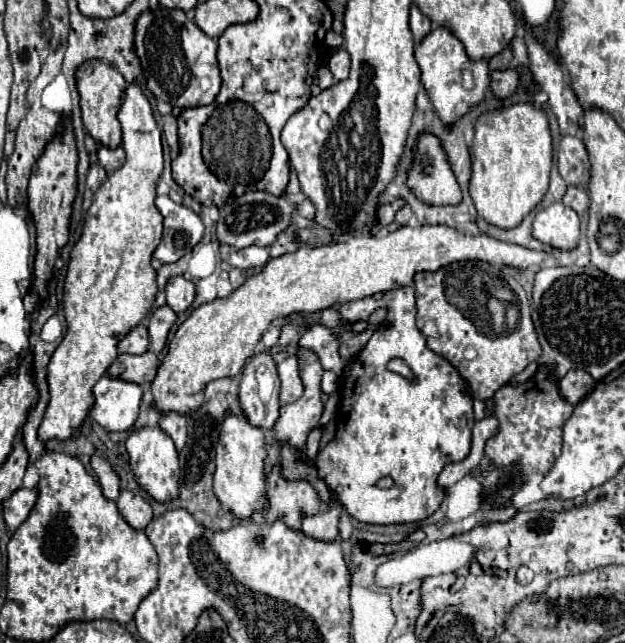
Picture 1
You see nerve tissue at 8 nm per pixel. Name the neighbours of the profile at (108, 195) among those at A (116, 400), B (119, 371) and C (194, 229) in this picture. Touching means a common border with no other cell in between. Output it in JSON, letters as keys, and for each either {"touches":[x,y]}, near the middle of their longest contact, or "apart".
{"A":{"touches":[92,393]},"B":{"touches":[111,363]},"C":{"touches":[162,226]}}

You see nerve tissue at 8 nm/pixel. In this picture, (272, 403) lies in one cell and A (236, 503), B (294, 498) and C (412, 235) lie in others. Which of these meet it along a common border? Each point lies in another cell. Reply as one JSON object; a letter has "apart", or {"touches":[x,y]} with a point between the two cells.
{"A":{"touches":[253,424]},"B":"apart","C":{"touches":[247,361]}}

